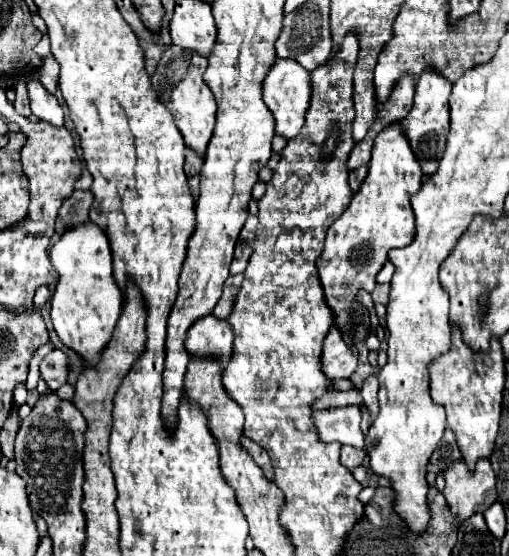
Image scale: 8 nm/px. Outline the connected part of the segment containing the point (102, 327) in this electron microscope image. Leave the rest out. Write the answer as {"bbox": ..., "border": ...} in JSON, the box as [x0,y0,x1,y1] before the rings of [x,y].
{"bbox":[49,223,121,367],"border":[[[95,223],[77,225],[61,235],[49,255],[59,273],[51,299],[53,329],[67,349],[73,349],[83,359],[83,367],[95,367],[99,353],[111,341],[111,333],[121,315],[121,291],[113,279],[111,249],[107,235]]]}

